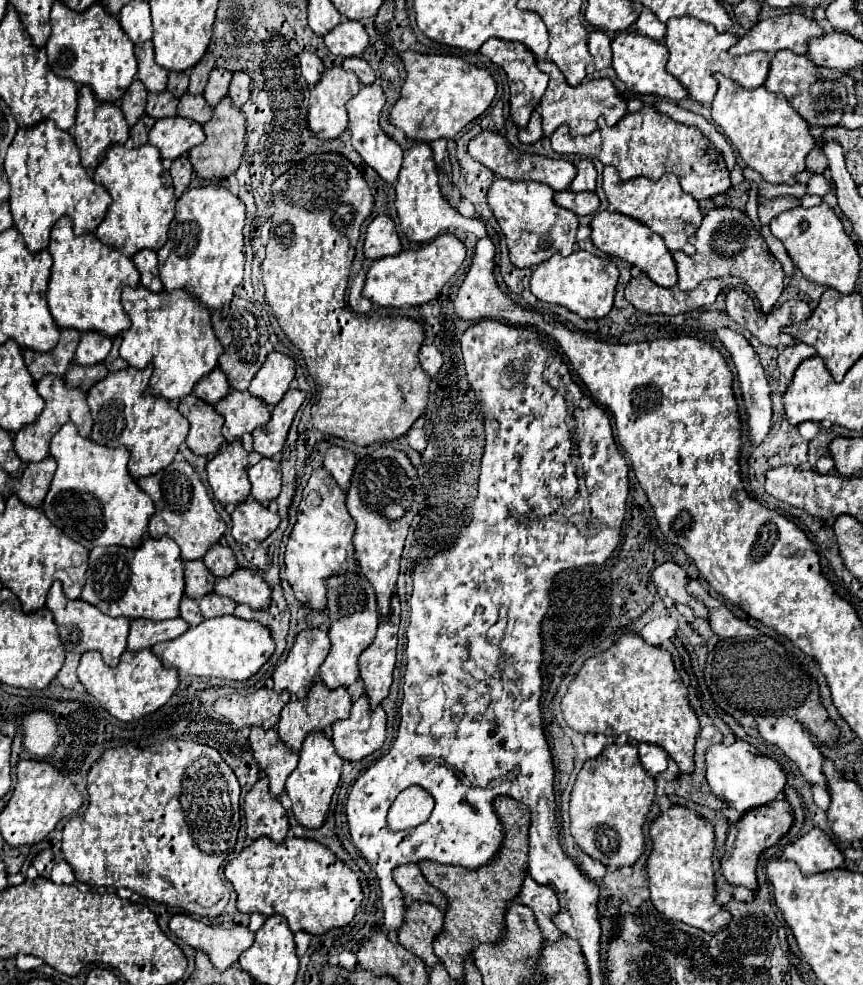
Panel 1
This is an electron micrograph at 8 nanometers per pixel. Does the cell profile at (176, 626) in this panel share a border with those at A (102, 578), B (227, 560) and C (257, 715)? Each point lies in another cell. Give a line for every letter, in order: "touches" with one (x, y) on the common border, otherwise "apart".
A: touches (154, 620)
B: apart
C: apart

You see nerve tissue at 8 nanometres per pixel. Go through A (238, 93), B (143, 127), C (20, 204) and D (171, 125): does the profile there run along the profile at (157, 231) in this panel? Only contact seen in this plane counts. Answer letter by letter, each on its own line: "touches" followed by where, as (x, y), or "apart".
A: apart
B: touches (138, 146)
C: touches (107, 192)
D: touches (157, 150)

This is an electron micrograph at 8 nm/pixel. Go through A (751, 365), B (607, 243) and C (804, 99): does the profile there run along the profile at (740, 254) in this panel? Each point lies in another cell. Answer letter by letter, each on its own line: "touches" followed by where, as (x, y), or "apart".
A: apart
B: touches (674, 262)
C: apart

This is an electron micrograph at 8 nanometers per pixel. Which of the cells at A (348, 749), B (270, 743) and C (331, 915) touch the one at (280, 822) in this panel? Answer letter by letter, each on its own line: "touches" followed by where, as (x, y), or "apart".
A: apart
B: touches (270, 790)
C: touches (271, 839)

